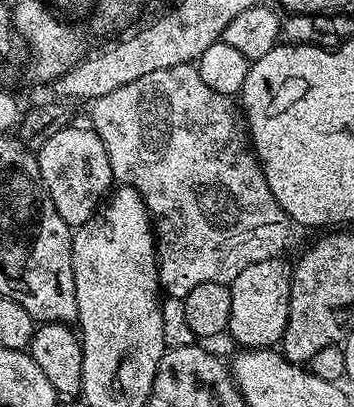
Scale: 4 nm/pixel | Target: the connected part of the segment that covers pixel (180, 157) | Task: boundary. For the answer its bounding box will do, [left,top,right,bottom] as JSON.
[89,63,293,301]

